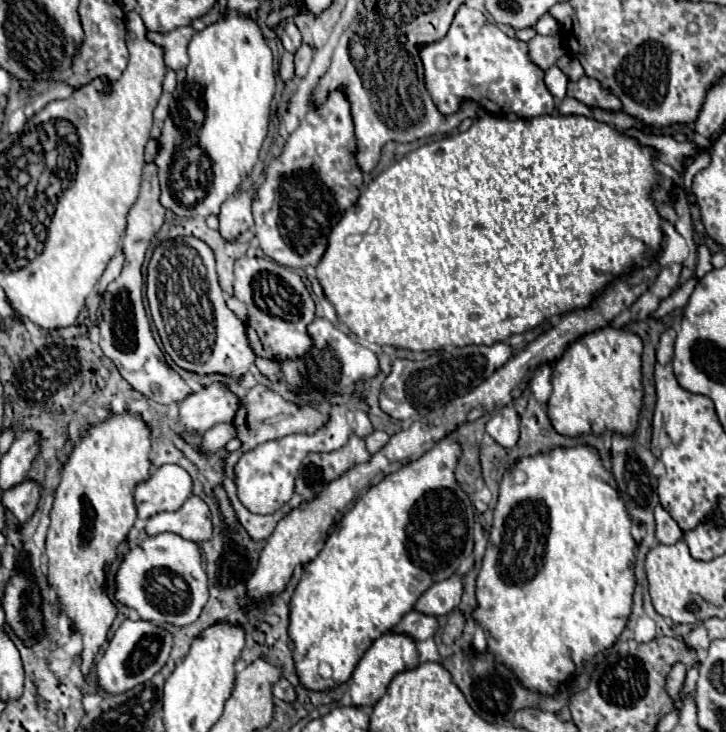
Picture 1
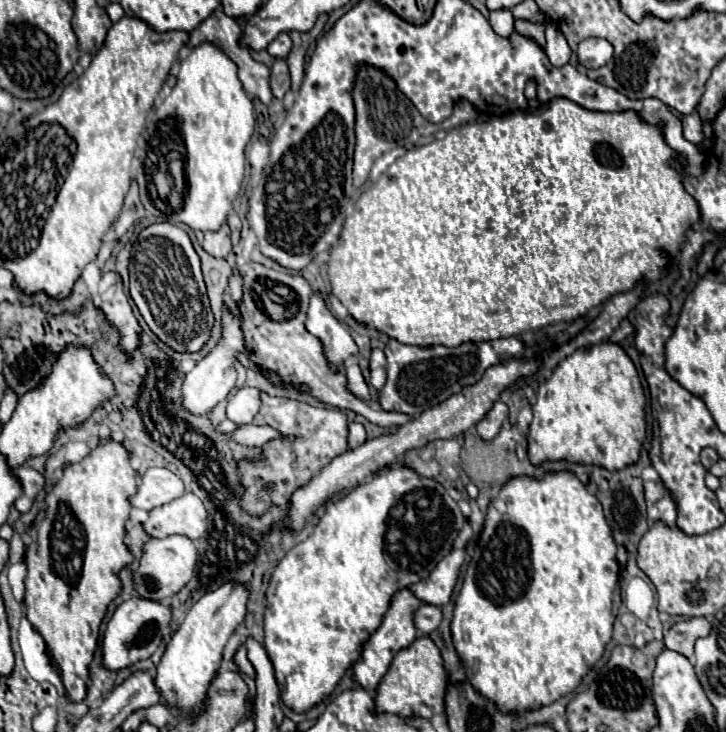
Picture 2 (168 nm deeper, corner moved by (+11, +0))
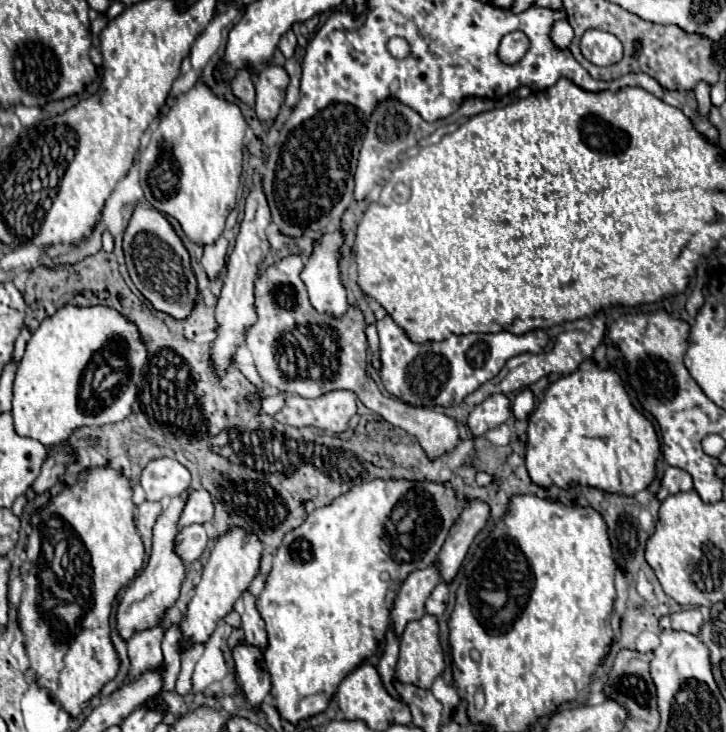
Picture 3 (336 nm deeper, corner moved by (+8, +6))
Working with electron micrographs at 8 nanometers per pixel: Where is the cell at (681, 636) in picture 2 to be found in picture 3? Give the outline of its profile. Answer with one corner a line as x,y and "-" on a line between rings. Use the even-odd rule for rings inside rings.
697,608
683,610
683,612
677,612
677,614
667,614
667,616
663,616
659,620
661,628
685,630
685,632
691,632
691,634
697,634
701,624
703,624
703,616
701,616
701,612

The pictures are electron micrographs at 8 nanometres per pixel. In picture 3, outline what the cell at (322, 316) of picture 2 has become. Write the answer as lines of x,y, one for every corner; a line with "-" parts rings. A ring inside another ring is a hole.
335,228
331,232
321,232
321,236
313,242
313,252
303,268
303,272
299,274
303,284
307,286
311,304
315,306
315,310
319,312
327,312
327,314
343,314
347,310
347,296
345,296
345,288
341,284
341,270
339,270
339,260
341,260
341,246
345,242
345,232
341,228

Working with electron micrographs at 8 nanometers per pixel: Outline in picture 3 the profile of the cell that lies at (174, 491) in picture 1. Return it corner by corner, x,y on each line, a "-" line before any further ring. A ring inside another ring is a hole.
175,458
151,460
141,474
141,488
147,500
159,502
167,498
177,498
191,484
189,470

